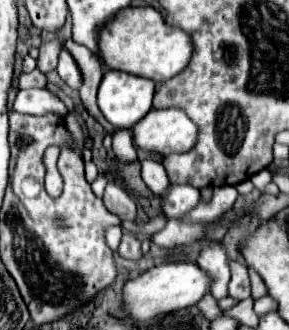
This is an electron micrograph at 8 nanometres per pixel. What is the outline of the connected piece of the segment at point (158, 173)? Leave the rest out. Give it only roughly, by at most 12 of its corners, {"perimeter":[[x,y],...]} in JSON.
{"perimeter":[[142,160],[142,180],[154,194],[168,188],[160,160]]}

